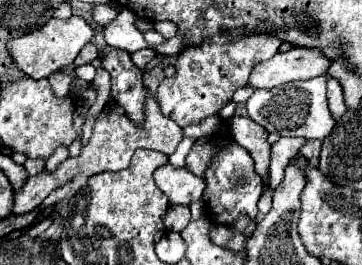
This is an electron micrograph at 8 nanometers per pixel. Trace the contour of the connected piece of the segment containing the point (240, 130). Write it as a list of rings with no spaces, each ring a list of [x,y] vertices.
[[[236,114],[228,120],[228,126],[230,126],[232,138],[242,148],[246,148],[246,152],[252,154],[252,160],[256,164],[256,172],[262,178],[266,178],[268,166],[270,166],[270,144],[266,142],[268,132],[260,124],[256,124],[254,120],[250,120],[246,116],[236,116]]]

